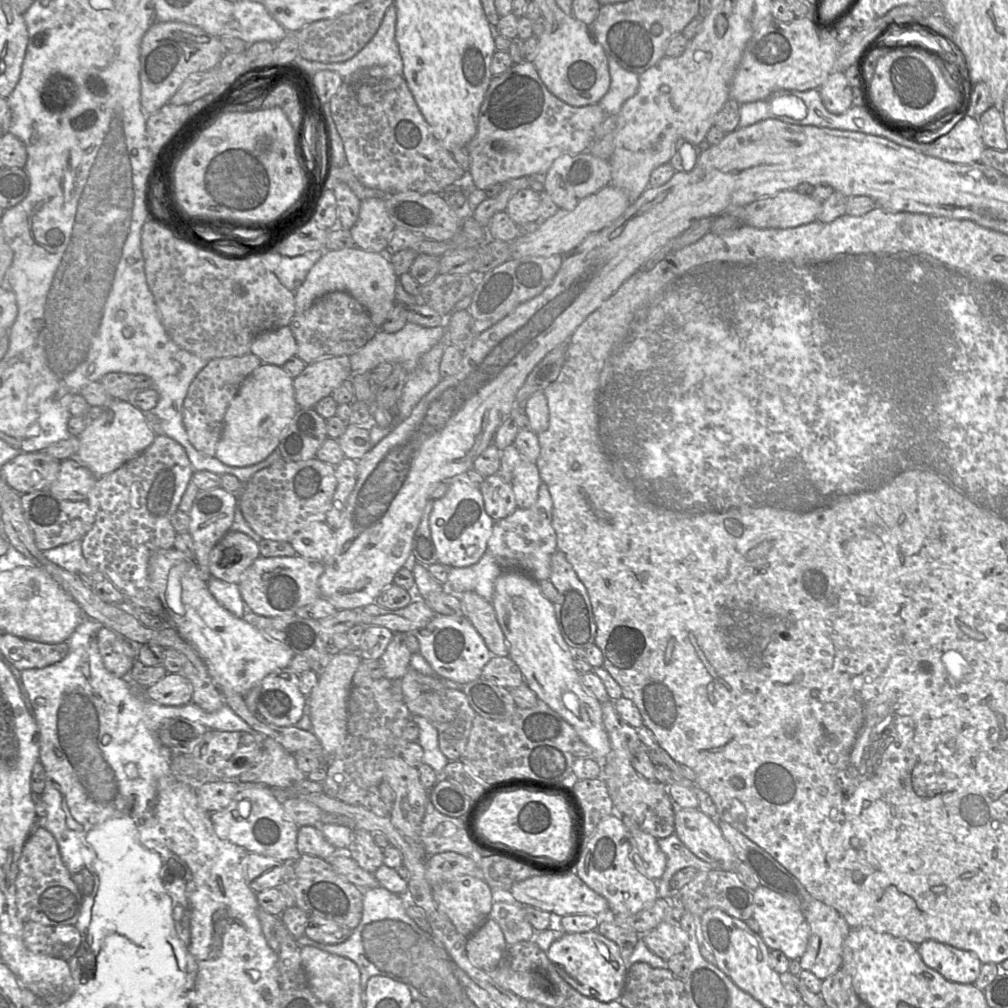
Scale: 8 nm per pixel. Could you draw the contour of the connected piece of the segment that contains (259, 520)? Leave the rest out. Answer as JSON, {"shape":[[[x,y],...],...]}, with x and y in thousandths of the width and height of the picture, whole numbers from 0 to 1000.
{"shape":[[[313,454],[303,457],[284,457],[278,455],[269,462],[256,467],[240,487],[236,490],[237,504],[246,521],[257,530],[260,535],[288,538],[296,527],[310,518],[322,518],[334,484],[332,463]]]}

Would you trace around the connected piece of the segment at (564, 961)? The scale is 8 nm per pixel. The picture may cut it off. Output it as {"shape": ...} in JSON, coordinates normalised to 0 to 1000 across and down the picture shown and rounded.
{"shape":[[[593,924],[560,926],[547,937],[542,947],[557,970],[577,987],[600,995],[615,990],[621,973],[622,953],[617,951],[613,938]]]}

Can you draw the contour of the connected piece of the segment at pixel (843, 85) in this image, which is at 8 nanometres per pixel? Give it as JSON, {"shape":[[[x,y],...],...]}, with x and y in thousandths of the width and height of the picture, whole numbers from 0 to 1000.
{"shape":[[[825,70],[812,90],[818,107],[826,113],[835,113],[845,105],[845,87],[836,71]]]}

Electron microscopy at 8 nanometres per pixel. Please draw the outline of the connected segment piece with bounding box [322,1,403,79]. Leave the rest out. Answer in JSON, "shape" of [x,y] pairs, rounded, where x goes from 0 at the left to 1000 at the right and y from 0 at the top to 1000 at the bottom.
{"shape":[[[392,1],[385,7],[379,22],[366,42],[350,57],[339,62],[320,62],[319,69],[330,70],[338,77],[369,65],[384,65],[399,74],[400,63],[392,41],[394,11]]]}

